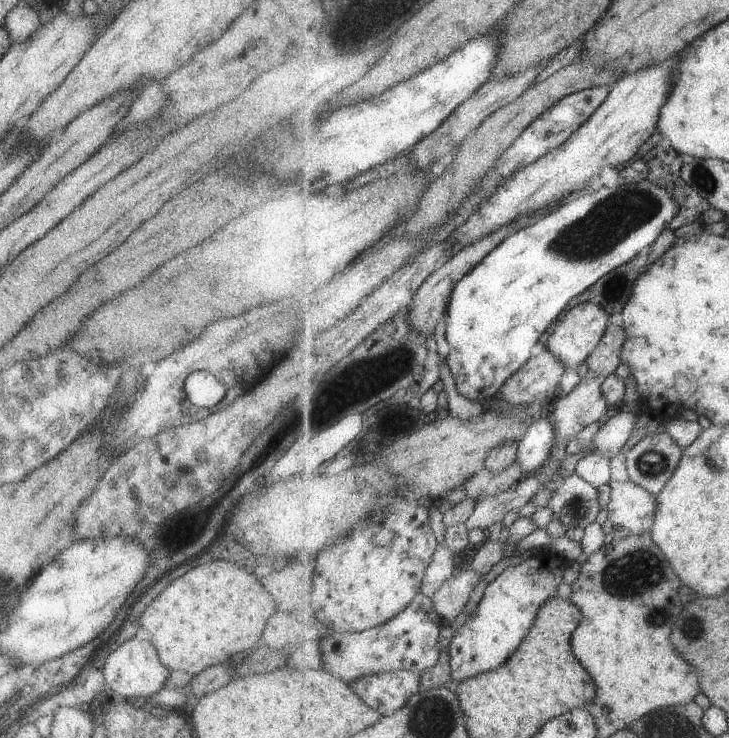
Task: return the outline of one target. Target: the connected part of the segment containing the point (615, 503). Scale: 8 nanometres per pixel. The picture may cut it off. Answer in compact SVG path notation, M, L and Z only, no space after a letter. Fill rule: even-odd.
M619 452L612 460L612 477L609 485L611 495L607 506L607 518L613 526L611 531L613 538L624 539L651 532L656 517L656 496L630 479L626 465L626 454L623 452Z

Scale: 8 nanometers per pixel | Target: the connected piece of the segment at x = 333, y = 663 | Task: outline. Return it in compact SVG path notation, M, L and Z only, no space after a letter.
M419 593L412 603L403 612L378 627L358 633L329 633L321 640L323 668L341 679L352 682L363 675L372 675L380 672L411 671L423 674L428 668L440 662L442 646L439 644L439 632L443 627L443 618L436 611L435 603L430 596Z

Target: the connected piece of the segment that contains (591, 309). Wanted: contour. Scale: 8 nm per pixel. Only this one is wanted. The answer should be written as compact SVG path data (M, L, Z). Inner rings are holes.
M579 304L577 308L570 310L563 320L550 334L546 349L557 359L560 359L567 371L575 371L579 364L587 362L589 356L596 350L601 338L605 334L611 316L600 306L595 304Z

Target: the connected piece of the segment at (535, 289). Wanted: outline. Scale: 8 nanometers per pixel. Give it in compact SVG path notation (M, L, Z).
M651 181L627 183L615 190L601 187L593 193L587 191L567 200L547 216L523 226L500 242L457 283L448 302L446 338L450 350L447 365L458 394L489 407L505 381L535 355L541 334L557 320L572 298L657 240L679 210L674 200L666 189Z

